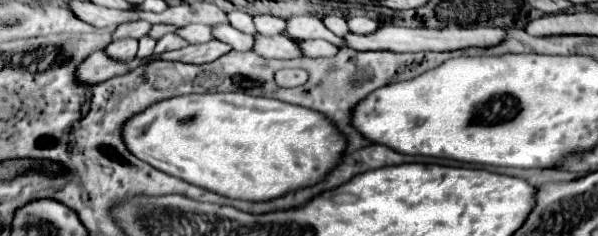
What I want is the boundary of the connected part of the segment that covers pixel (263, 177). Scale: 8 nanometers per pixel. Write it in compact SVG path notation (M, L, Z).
M193 93L159 101L125 121L121 137L125 137L125 147L151 167L197 187L245 201L267 201L303 185L313 185L339 163L345 151L345 137L333 129L325 115L297 105L285 105L285 101L249 97L245 93Z

